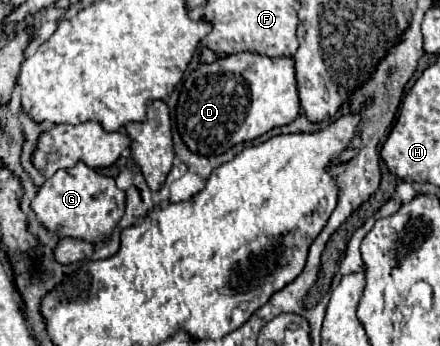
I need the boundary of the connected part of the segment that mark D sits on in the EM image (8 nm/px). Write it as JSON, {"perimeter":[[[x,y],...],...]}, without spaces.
{"perimeter":[[[240,52],[232,56],[218,58],[212,64],[200,64],[186,80],[180,90],[180,100],[176,108],[178,130],[186,142],[186,146],[204,156],[220,154],[234,144],[254,140],[276,126],[290,124],[300,114],[300,98],[298,98],[298,84],[294,74],[294,60],[292,58],[268,58],[254,52]]]}

